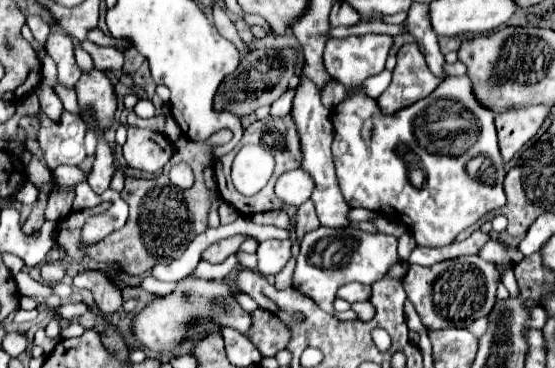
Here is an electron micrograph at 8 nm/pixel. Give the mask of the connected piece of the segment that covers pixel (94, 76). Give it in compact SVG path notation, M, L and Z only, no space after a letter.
M93 69L89 75L83 75L77 83L77 99L81 111L85 107L93 107L93 113L101 125L101 129L109 127L113 121L113 113L117 109L117 99L113 93L113 85L109 83L109 77Z

